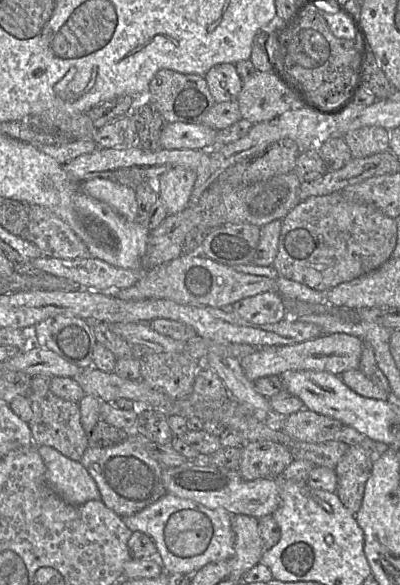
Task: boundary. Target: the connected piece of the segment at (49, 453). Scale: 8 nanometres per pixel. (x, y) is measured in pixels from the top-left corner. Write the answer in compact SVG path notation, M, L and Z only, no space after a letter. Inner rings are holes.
M38 446L37 450L46 467L49 487L65 502L82 505L101 500L96 482L81 462L71 460L50 446Z

